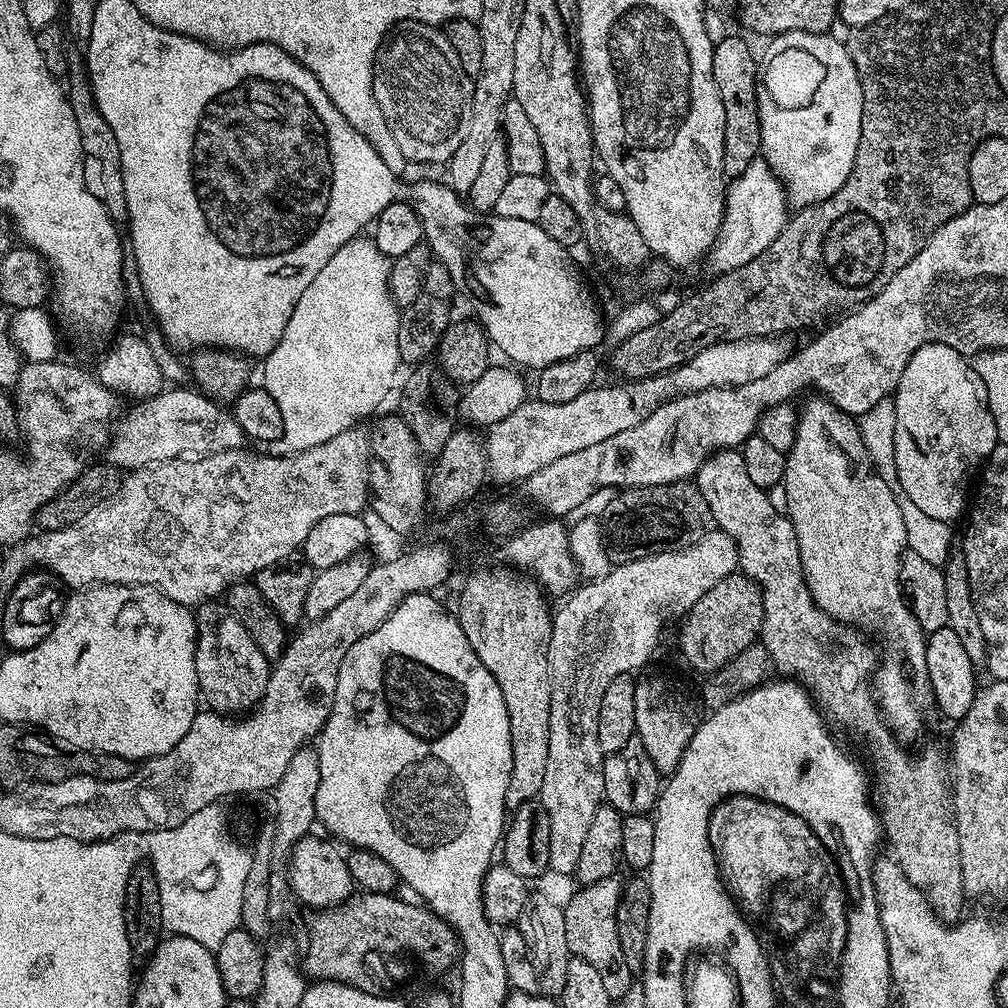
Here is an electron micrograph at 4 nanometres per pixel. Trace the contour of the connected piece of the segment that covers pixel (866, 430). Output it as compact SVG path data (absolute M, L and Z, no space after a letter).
M889 398L878 402L874 410L859 417L858 423L862 434L862 446L866 446L874 470L880 475L882 482L890 486L890 494L894 494L898 502L898 510L902 510L902 523L906 526L907 551L926 558L926 562L943 566L948 561L948 553L954 548L952 532L948 529L951 528L949 521L930 518L919 506L914 506L914 502L906 498L906 490L902 490L902 482L898 482L898 466L894 466L894 430L898 430L895 399Z

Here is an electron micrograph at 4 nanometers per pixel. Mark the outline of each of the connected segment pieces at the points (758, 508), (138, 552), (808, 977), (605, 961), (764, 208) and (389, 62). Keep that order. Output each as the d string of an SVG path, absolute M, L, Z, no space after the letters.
M743 451L713 452L706 462L702 462L702 466L695 474L694 483L702 498L706 498L711 523L735 542L740 559L739 571L749 576L760 587L764 613L758 640L768 651L773 669L781 677L795 680L802 685L808 695L815 700L817 708L826 717L829 725L837 724L838 727L845 728L850 735L861 736L864 739L864 744L868 747L868 756L872 759L872 768L876 771L874 808L878 813L886 844L888 840L889 846L892 847L891 859L896 861L908 881L926 897L936 917L945 924L959 921L965 915L963 904L966 904L966 897L962 882L962 854L958 846L956 807L952 804L954 784L950 779L950 760L945 749L943 752L940 748L924 748L920 752L920 757L912 761L911 754L904 749L907 747L893 735L888 723L880 714L880 705L877 704L874 695L873 680L878 667L878 655L876 656L875 650L872 649L873 641L861 629L835 620L816 605L804 581L802 556L798 554L798 538L794 534L794 526L789 522L787 515L774 510L767 491L750 482L750 474L746 474Z
M353 426L347 428L342 434L330 438L330 442L322 442L322 446L314 446L309 452L295 454L279 454L280 456L255 456L244 448L231 448L225 452L209 452L203 458L181 458L167 460L164 464L153 464L151 468L138 468L129 471L123 477L119 492L111 496L108 501L92 508L76 524L68 524L53 532L41 531L41 536L29 535L11 549L12 552L4 560L4 568L12 575L19 578L29 570L47 570L59 576L61 584L72 590L83 590L98 584L151 584L152 587L166 590L168 597L185 606L199 606L211 601L219 594L227 593L231 584L239 584L255 577L263 568L271 564L279 564L291 557L295 550L303 549L306 534L322 522L322 518L330 518L330 514L360 514L369 507L370 485L368 474L370 471L370 457L372 446L369 433L363 432L363 427Z
M751 792L752 800L728 800L712 819L712 844L716 844L716 856L720 856L720 868L724 868L724 876L728 876L728 884L732 884L732 892L744 900L744 908L752 912L750 930L755 935L753 943L760 948L760 960L764 960L764 980L768 980L768 992L772 996L844 996L844 960L848 960L848 936L852 936L852 912L856 912L856 900L852 900L852 884L848 884L848 872L844 872L844 864L840 864L840 856L832 852L832 844L816 832L816 824L804 816L804 812L796 812L796 808L788 808L788 804L780 804L780 800L772 800L772 796L760 796L760 792Z
M619 875L602 878L602 882L585 884L563 905L566 918L566 946L572 956L582 958L594 966L594 971L602 978L606 994L610 994L613 1002L620 999L632 988L634 975L626 966L622 956L621 943L618 942L618 924L615 915L622 891L622 880Z
M757 158L742 170L742 174L731 177L724 193L724 218L714 246L706 257L706 265L712 274L738 270L746 262L754 262L782 234L790 219L790 205L780 179L772 172L771 166Z
M402 20L376 53L372 93L392 125L405 161L443 165L458 150L470 127L474 80L462 70L454 46L439 27L417 20Z

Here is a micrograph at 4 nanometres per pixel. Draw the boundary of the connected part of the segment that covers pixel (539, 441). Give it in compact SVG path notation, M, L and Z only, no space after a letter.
M750 336L746 339L731 340L728 343L716 343L692 356L684 364L677 364L669 372L660 372L657 376L647 376L641 380L630 380L612 384L609 388L593 386L586 389L571 402L542 402L538 398L528 398L514 414L506 414L502 422L487 429L483 441L484 452L488 456L488 471L494 477L512 484L530 478L542 466L550 466L565 454L574 454L578 450L587 450L597 442L606 442L622 430L646 422L654 410L661 404L675 399L676 396L688 396L712 388L732 388L754 382L763 375L770 374L792 352L789 339L776 336Z

